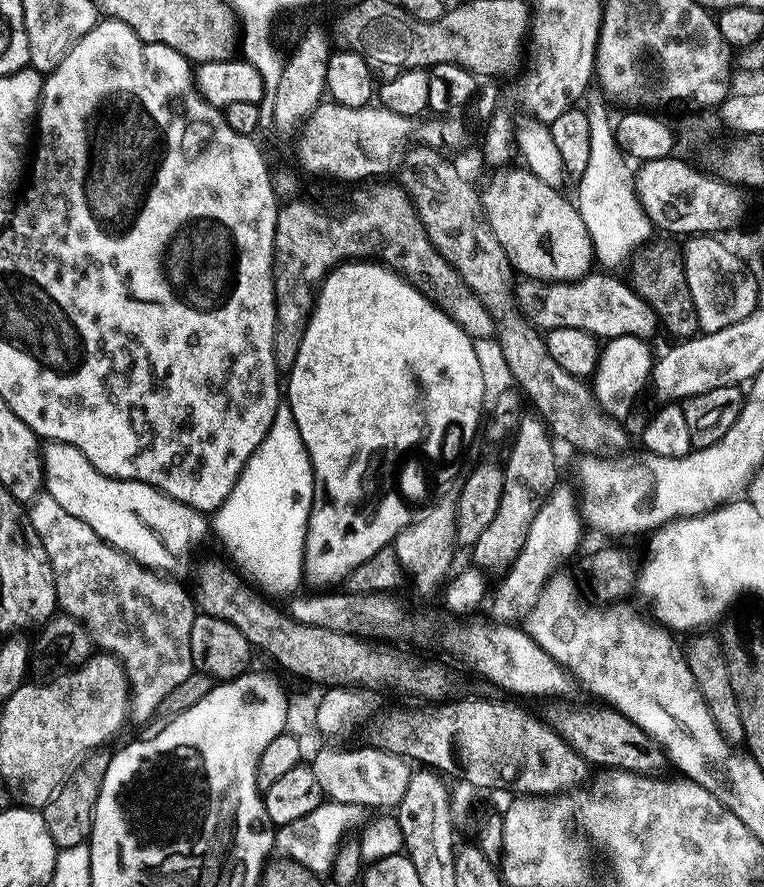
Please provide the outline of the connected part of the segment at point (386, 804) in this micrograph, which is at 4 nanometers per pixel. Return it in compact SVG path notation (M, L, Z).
M384 746L367 747L348 748L345 752L335 752L332 748L322 749L310 762L314 778L318 778L320 783L319 791L325 792L328 795L325 797L337 804L361 804L364 808L382 808L378 810L395 809L410 786L413 765L399 751L391 751Z

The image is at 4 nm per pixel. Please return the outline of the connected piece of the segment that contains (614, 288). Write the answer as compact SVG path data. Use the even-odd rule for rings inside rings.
M593 270L580 280L552 282L547 285L544 300L529 306L526 316L537 329L573 328L586 330L597 338L614 336L639 336L649 338L658 327L658 315L636 291L616 274ZM608 275L608 276L603 276Z

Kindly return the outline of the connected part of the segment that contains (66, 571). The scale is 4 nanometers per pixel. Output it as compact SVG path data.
M46 490L31 501L30 515L56 575L57 605L82 625L97 649L120 661L130 689L128 716L147 725L158 702L194 670L190 630L198 609L189 589L109 544L82 518L62 510Z

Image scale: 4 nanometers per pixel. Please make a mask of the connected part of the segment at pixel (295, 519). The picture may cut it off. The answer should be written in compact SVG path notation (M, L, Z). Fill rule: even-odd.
M281 402L276 407L274 422L270 426L266 438L256 447L256 452L240 471L240 476L230 490L228 497L216 509L214 513L216 532L220 535L221 542L232 551L233 557L231 556L231 559L249 577L252 575L251 579L269 597L288 596L299 584L302 584L304 539L308 533L308 515L311 513L312 457L308 455L306 446L302 442L302 434L298 430L294 414L288 408L287 403Z

